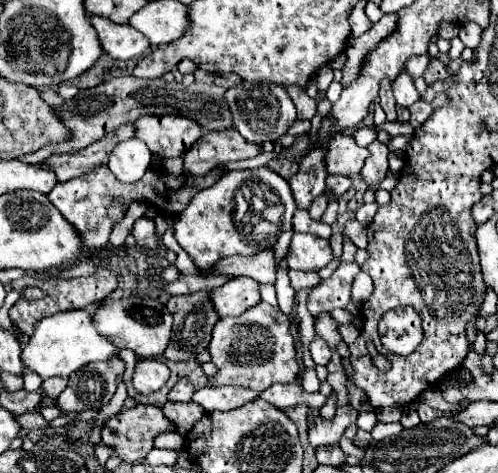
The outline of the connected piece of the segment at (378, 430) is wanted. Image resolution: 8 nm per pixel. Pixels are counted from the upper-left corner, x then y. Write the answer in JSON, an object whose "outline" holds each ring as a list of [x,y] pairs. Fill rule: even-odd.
{"outline":[[[378,422],[376,426],[371,431],[373,440],[376,442],[382,442],[386,438],[392,438],[396,434],[400,433],[403,430],[400,422],[396,423],[382,423]]]}

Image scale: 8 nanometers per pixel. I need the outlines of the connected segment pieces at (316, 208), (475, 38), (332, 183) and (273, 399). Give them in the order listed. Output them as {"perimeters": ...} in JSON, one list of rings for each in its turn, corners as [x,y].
{"perimeters":[[[[324,192],[324,194],[320,194],[320,198],[316,198],[316,202],[312,202],[312,206],[310,206],[310,218],[312,220],[320,220],[320,216],[324,214],[324,210],[326,210],[326,206],[328,206],[328,194]]],[[[468,22],[468,24],[462,24],[460,26],[460,40],[464,42],[466,48],[476,48],[480,44],[480,38],[482,38],[482,28],[474,22]]],[[[328,176],[328,178],[326,178],[326,188],[328,188],[336,198],[340,198],[340,196],[350,188],[350,178],[346,178],[346,176]]],[[[296,342],[296,354],[298,354],[298,366],[300,366],[300,374],[294,382],[290,384],[276,384],[270,386],[268,390],[264,390],[258,398],[266,400],[268,404],[276,406],[278,410],[286,412],[298,404],[308,404],[308,406],[322,406],[327,401],[327,398],[320,392],[308,393],[302,388],[302,378],[304,378],[304,362],[302,362],[302,342]]]]}

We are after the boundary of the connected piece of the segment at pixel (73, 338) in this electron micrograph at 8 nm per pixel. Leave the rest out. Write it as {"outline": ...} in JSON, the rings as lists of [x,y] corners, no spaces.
{"outline":[[[70,310],[42,318],[36,324],[34,336],[22,350],[22,362],[26,368],[34,370],[46,380],[50,376],[68,378],[80,366],[86,366],[88,362],[96,362],[96,360],[108,360],[116,354],[118,354],[116,346],[112,346],[108,338],[100,336],[98,330],[92,326],[92,314],[88,310]]]}

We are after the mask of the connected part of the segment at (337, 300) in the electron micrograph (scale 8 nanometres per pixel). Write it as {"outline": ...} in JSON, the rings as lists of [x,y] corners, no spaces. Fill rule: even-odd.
{"outline":[[[356,262],[340,264],[328,280],[314,286],[306,300],[310,314],[318,316],[320,312],[332,312],[336,308],[346,308],[348,302],[352,300],[350,288],[352,288],[352,280],[358,272],[360,272],[360,266]]]}

